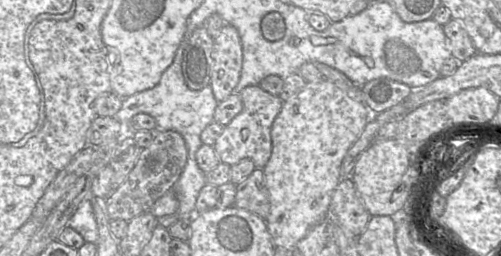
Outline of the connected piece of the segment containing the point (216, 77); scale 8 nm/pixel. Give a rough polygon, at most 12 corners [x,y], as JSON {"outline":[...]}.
{"outline":[[225,24],[211,51],[210,86],[217,102],[239,82],[238,30]]}

